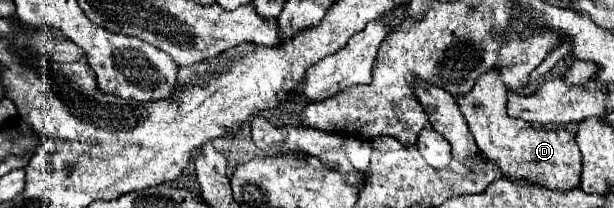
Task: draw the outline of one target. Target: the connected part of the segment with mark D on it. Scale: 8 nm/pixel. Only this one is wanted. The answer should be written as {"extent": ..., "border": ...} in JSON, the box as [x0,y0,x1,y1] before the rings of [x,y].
{"extent":[455,70,581,192],"border":[[[491,70],[483,74],[473,90],[463,96],[455,96],[471,134],[475,136],[475,142],[481,150],[481,154],[489,160],[493,160],[503,176],[511,180],[527,180],[529,184],[545,186],[551,190],[567,192],[579,186],[581,182],[581,152],[577,148],[575,138],[563,130],[535,130],[523,120],[513,120],[505,112],[507,104],[507,90],[501,84],[499,72]]]}

